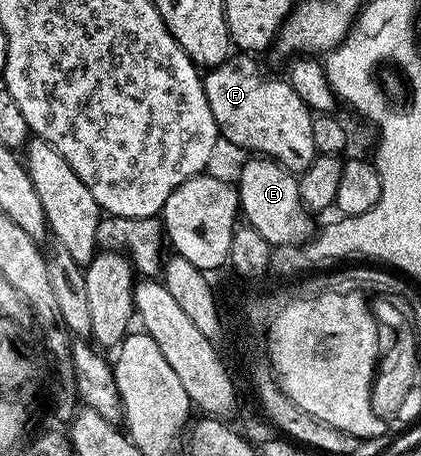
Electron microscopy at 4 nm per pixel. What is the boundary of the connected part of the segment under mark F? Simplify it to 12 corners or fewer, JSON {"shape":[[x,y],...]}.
{"shape":[[251,55],[202,74],[224,142],[301,175],[313,110]]}

